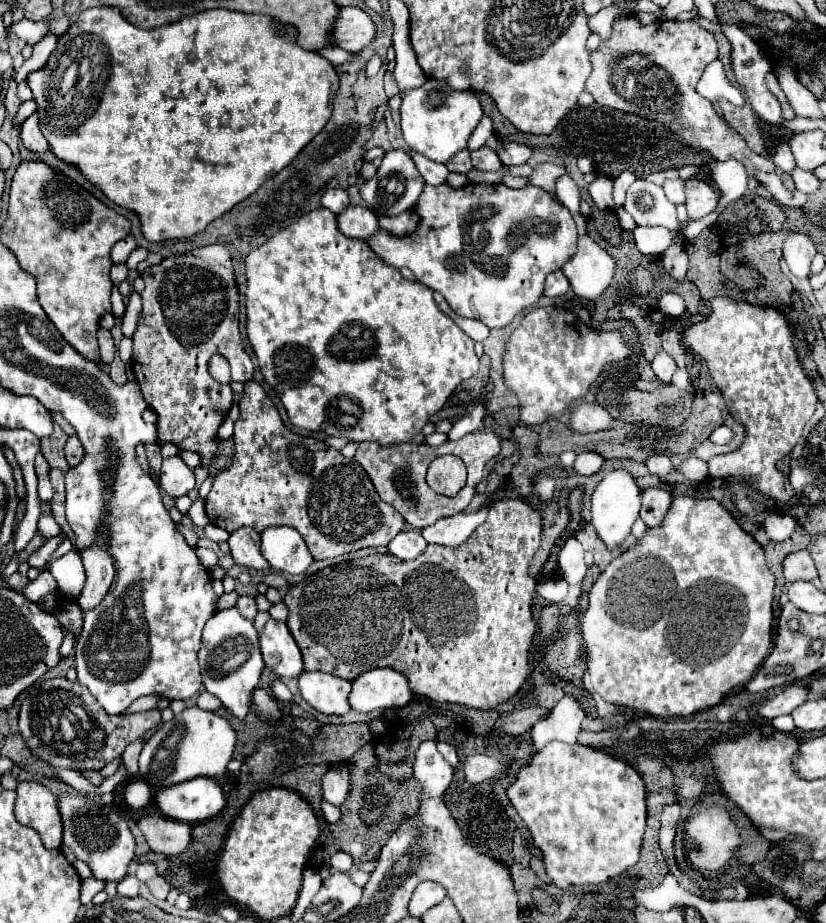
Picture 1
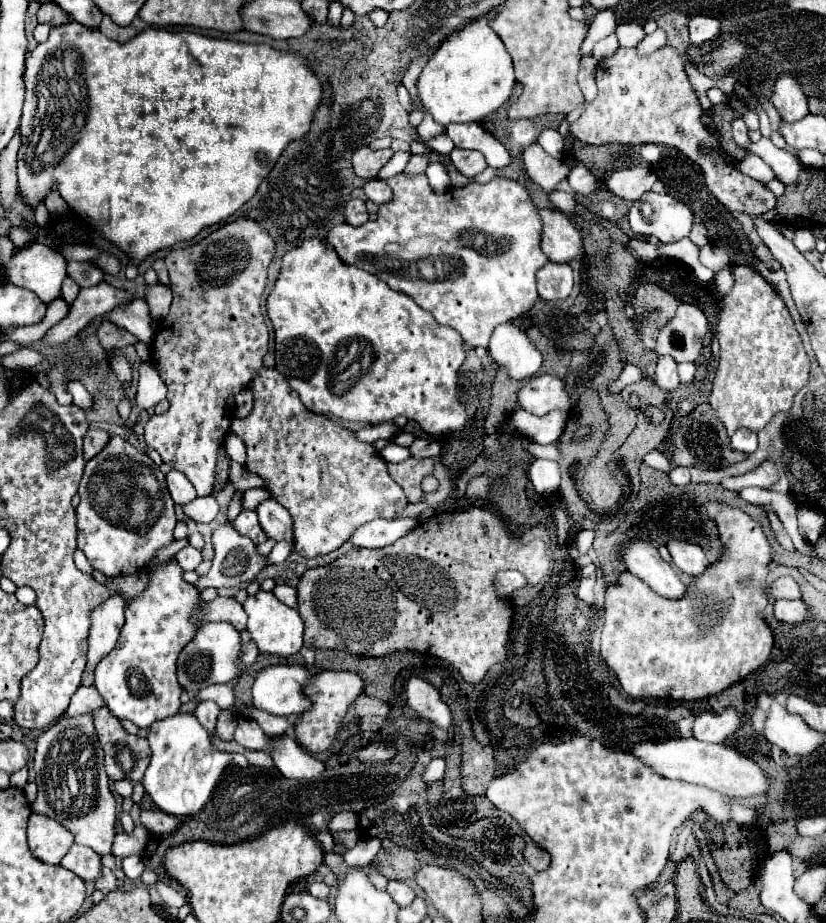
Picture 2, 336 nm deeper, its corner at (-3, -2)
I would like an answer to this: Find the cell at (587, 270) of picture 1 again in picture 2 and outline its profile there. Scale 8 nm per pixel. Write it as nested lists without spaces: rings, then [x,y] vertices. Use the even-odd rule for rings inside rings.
[[[540,210],[544,230],[542,230],[542,250],[548,260],[558,264],[570,264],[578,252],[584,248],[582,232],[556,210]]]

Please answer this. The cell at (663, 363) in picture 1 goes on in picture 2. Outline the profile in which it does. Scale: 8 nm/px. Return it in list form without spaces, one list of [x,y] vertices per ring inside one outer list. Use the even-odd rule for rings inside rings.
[[[660,356],[658,364],[656,364],[656,384],[664,390],[676,390],[680,386],[680,378],[678,378],[678,364],[672,356]]]

